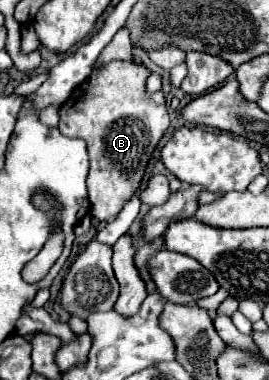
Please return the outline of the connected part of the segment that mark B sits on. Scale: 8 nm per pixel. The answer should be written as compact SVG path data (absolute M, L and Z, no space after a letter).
M113 60L107 66L93 70L93 74L71 92L71 96L61 106L59 112L61 134L69 138L81 138L87 142L87 152L91 160L91 170L87 176L91 216L97 218L99 222L115 218L121 212L121 208L131 200L131 196L139 190L149 158L169 128L169 114L167 114L163 92L147 94L145 90L147 76L149 70L144 66L137 66L133 61Z

